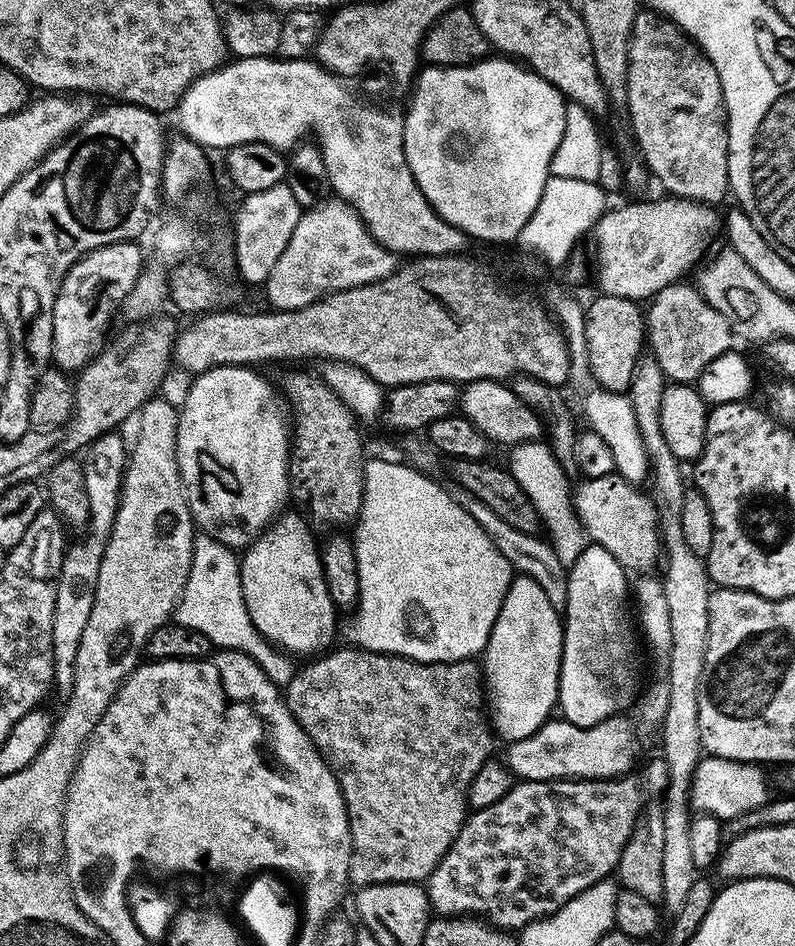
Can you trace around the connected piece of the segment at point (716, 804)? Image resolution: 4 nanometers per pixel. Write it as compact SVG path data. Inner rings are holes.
M705 755L698 762L692 779L692 789L688 792L691 811L706 816L716 816L722 822L736 820L750 812L759 812L762 805L769 803L768 776L761 765L743 764L737 760L727 760Z

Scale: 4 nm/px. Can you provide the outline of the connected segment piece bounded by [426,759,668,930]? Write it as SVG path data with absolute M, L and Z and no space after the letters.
M656 760L645 766L640 780L636 774L625 774L610 780L520 780L513 783L510 791L502 794L494 806L477 808L467 817L436 869L428 875L426 891L431 911L440 918L486 917L494 928L522 930L543 916L554 915L563 904L582 894L582 890L609 879L617 871L622 850L645 811L644 799L648 792L659 797L668 786L668 766Z

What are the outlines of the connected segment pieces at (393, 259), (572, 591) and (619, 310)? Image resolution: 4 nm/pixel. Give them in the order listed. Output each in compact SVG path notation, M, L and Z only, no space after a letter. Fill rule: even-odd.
M328 198L309 208L301 215L298 226L294 226L294 234L290 234L290 242L286 242L286 250L282 250L282 258L278 258L274 270L270 270L270 278L266 285L268 300L273 309L281 312L298 310L302 306L310 306L314 301L329 296L332 292L341 292L347 288L357 288L378 282L386 278L398 267L397 253L383 248L370 233L362 218L348 203L339 198Z
M589 543L587 547L582 550L582 554L578 556L572 566L568 568L568 590L566 592L565 608L562 613L564 649L561 652L558 712L563 719L568 720L571 724L579 728L598 726L598 722L608 720L612 716L623 713L625 711L623 708L626 707L632 699L633 703L633 701L637 699L638 693L641 691L640 660L636 657L636 636L638 640L638 632L634 627L634 612L630 607L630 580L628 584L628 579L630 579L629 573L620 565L618 558L614 558L614 554L610 554L610 550L606 550L602 546L593 543Z
M596 294L592 305L584 309L584 330L590 374L596 383L611 392L627 393L640 357L646 352L646 316L641 305L626 298Z

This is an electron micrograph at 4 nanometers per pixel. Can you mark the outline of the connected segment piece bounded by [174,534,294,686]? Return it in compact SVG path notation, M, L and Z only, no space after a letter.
M197 535L192 547L190 574L180 603L175 608L174 620L190 630L198 630L198 634L206 634L206 638L217 649L246 654L267 674L270 682L277 686L286 686L291 682L294 671L293 657L281 652L258 632L254 622L250 622L250 614L242 598L237 553L213 536Z

